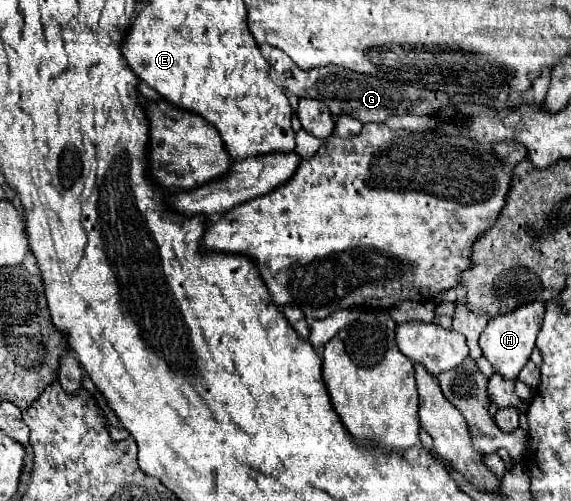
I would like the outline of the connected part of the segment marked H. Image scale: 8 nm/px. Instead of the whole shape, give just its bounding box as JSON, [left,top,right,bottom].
[479,301,545,379]

